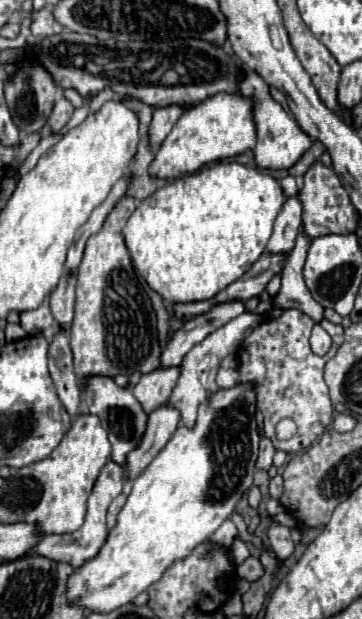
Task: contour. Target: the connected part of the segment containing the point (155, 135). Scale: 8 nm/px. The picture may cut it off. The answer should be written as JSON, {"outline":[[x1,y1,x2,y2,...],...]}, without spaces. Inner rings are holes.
{"outline":[[170,104,170,106,154,110,154,118,150,124,150,148,152,150,156,150,164,142,164,138,170,134,172,126,176,124,176,120,182,116,184,110,186,108,180,104]]}

